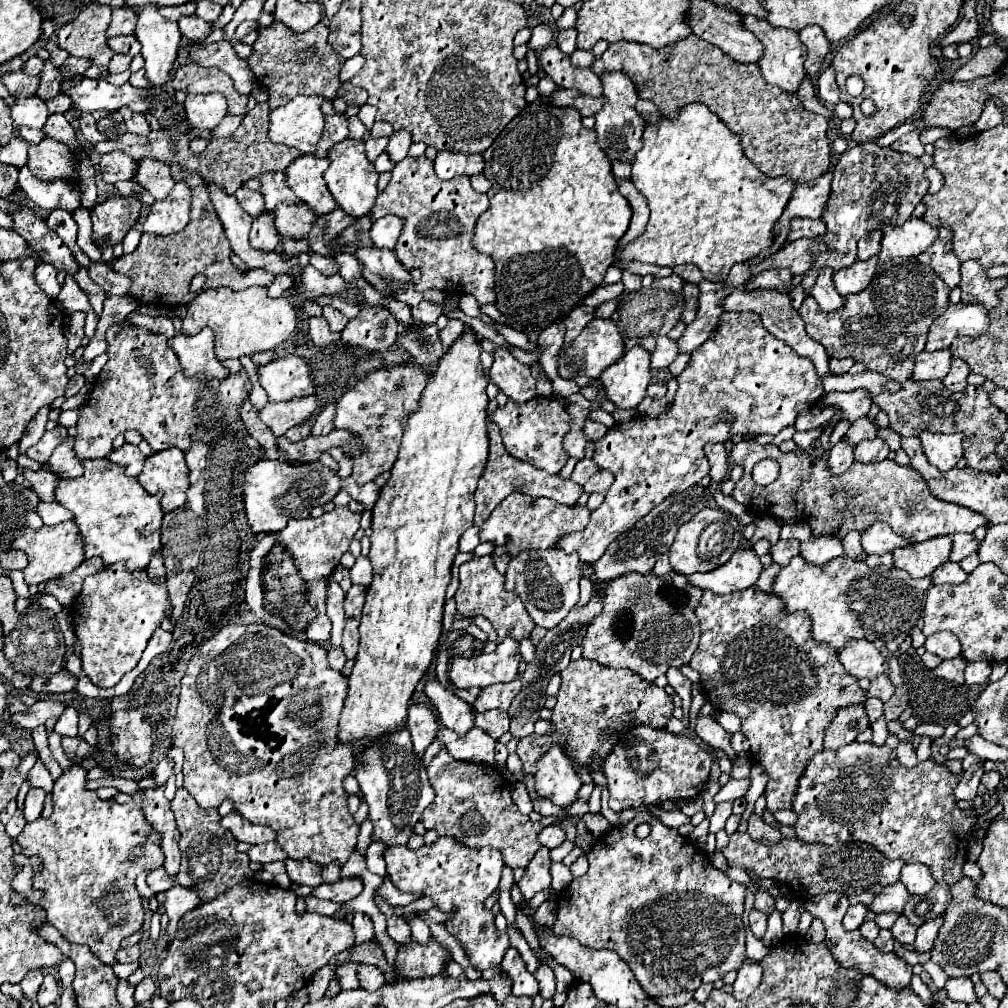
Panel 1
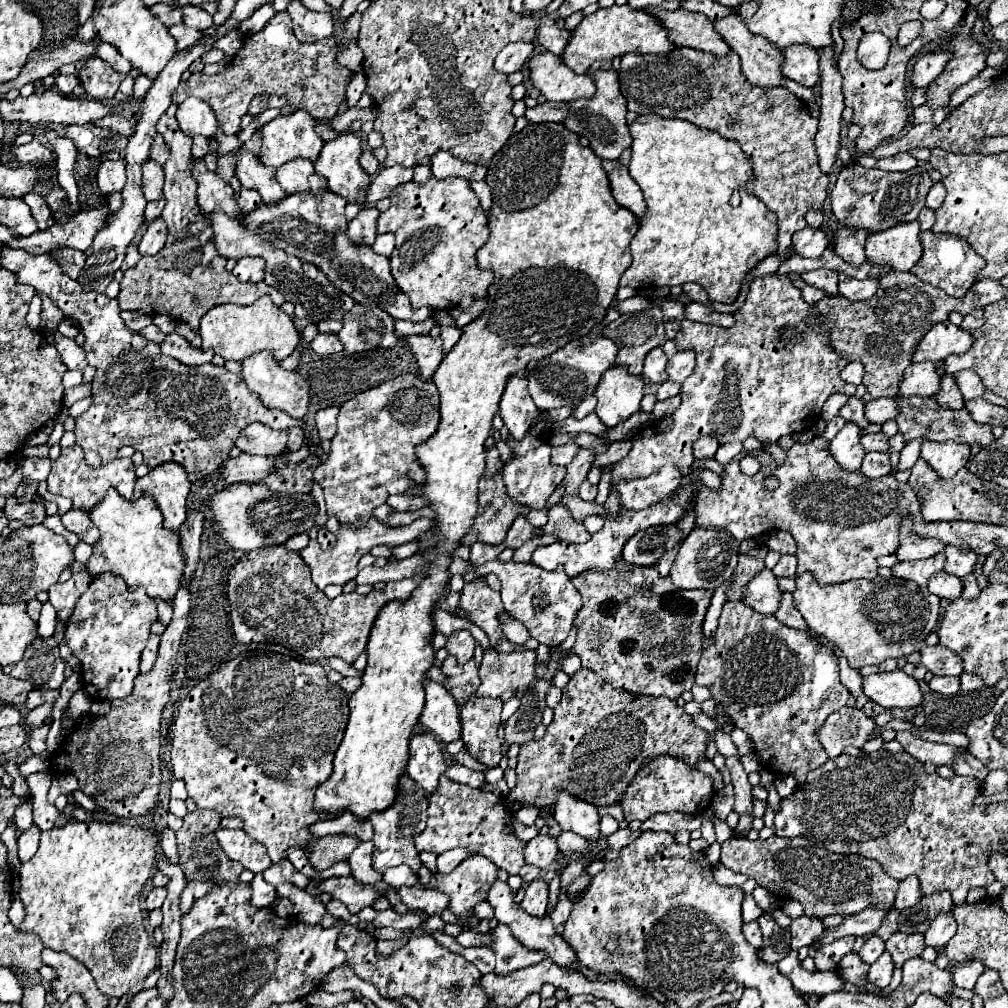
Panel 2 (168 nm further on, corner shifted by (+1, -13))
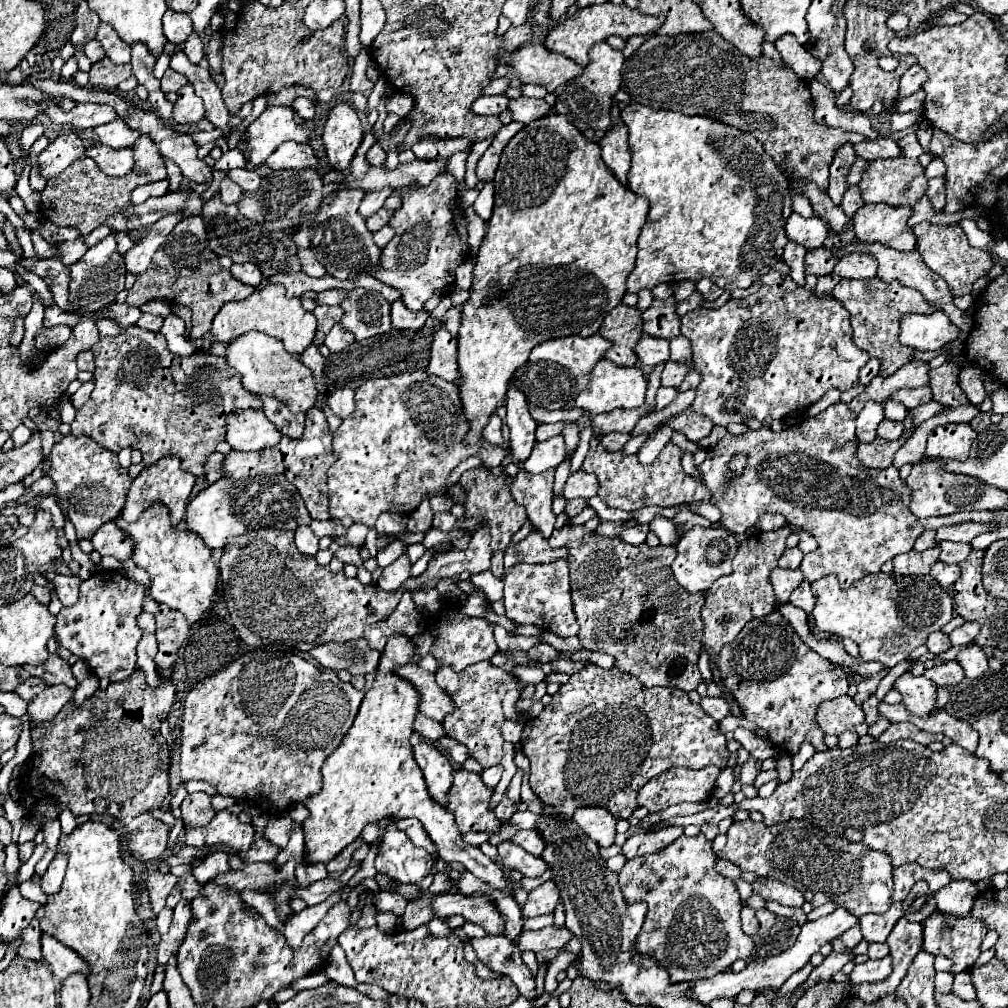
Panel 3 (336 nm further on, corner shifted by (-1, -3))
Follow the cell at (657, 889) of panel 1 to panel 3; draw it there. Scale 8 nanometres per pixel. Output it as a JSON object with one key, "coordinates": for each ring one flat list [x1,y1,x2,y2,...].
{"coordinates":[[702,835,694,837,678,837,674,843,670,843,666,849,642,855,636,859,626,861,624,869,618,873,620,889,628,903,634,901,646,901,648,903,648,915,642,925,642,931,636,941,636,951,654,957,664,969,670,971,672,981,698,981,706,977,714,977,716,973,726,971,736,959,760,961,760,957,754,957,754,941,752,937,744,935,740,929,740,909,742,901,734,887,734,881,728,877,722,877,714,865,716,865,716,853,712,851,712,843]]}

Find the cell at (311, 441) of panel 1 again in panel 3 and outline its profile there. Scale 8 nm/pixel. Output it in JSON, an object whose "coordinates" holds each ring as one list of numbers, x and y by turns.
{"coordinates":[[212,453,210,457,206,457,206,465,204,465,206,483,216,483,218,479,226,477,226,473,222,473,222,461,224,461,224,455,220,455,220,453]]}

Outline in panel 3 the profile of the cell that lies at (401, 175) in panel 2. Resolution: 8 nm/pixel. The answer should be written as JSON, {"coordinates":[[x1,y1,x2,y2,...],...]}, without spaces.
{"coordinates":[[382,189,382,191,378,191,378,193,368,193,368,195,362,199,358,213,360,213,362,217,374,215,374,213,384,205,384,201,386,201,390,195,392,195,390,189]]}

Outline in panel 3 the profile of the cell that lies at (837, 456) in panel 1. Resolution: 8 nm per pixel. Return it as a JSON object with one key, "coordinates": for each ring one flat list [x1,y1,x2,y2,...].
{"coordinates":[[868,401,856,417,856,437,860,443,870,443,876,439,876,429,884,421,884,405]]}

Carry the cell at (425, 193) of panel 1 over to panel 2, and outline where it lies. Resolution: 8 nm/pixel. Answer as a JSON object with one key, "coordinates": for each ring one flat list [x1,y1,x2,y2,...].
{"coordinates":[[430,177,424,183,408,181,394,189,390,195,392,205,388,211,380,213,378,217,378,231,382,229,392,231,396,235,396,247,390,255,392,275,402,291,410,295,412,307,432,307,432,309,452,309,460,303,462,297,482,297,486,299,488,287,492,285,492,271,480,271,476,265,474,253,488,241,488,219,484,209,480,207,480,201,476,193,472,191,470,183,460,177,448,177,438,181,436,177]]}

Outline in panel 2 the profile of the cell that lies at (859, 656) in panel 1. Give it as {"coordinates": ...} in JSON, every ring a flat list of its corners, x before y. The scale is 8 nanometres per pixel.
{"coordinates":[[878,671,862,677,862,691,868,699,878,703,884,709,902,707,910,709,920,705,922,693,914,677,904,671]]}

